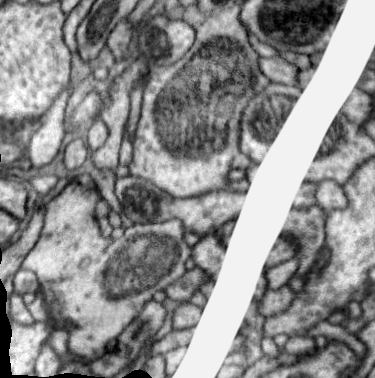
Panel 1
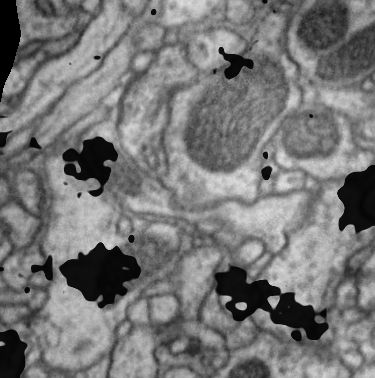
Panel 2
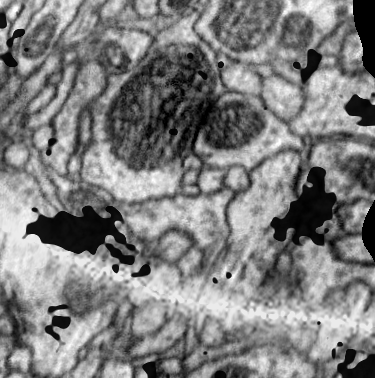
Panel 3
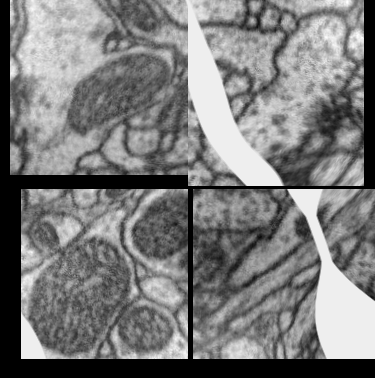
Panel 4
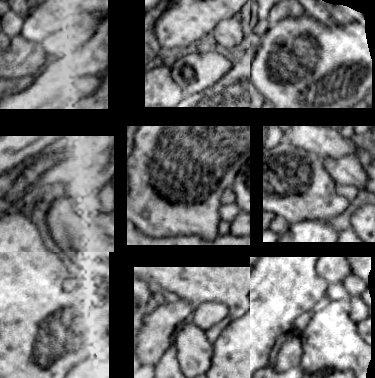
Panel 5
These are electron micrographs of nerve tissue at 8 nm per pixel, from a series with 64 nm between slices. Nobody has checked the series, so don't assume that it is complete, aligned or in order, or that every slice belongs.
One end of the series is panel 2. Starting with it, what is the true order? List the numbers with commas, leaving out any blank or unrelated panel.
2, 5, 4, 3, 1

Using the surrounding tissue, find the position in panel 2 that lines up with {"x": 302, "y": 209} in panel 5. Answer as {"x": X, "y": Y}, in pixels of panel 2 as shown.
{"x": 327, "y": 166}

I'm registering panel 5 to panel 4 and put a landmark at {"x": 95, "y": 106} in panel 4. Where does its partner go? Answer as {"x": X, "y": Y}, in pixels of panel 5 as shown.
{"x": 58, "y": 340}

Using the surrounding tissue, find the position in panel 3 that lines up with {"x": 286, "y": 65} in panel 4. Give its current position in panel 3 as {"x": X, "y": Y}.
{"x": 241, "y": 225}

